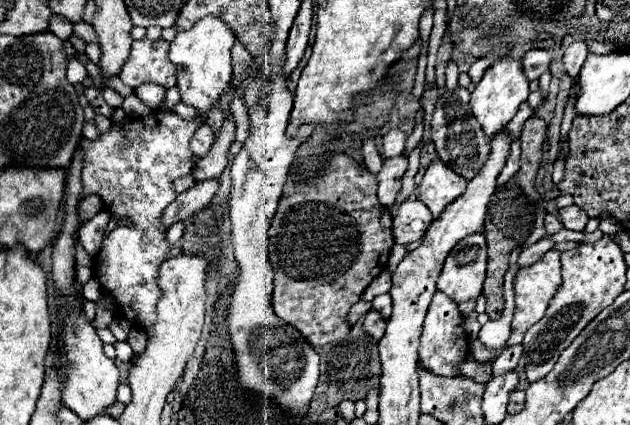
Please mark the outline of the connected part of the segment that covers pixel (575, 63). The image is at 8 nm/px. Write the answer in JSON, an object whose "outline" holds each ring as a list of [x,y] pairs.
{"outline":[[[576,41],[572,43],[566,53],[564,53],[564,69],[570,77],[578,77],[584,61],[586,61],[586,55],[588,55],[588,47],[584,41]]]}

